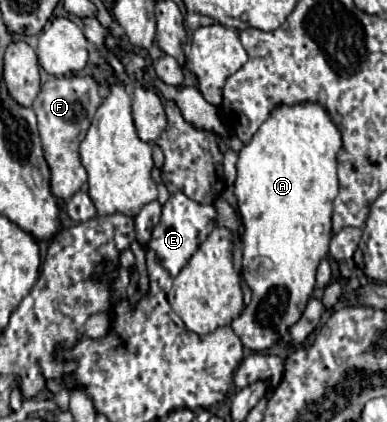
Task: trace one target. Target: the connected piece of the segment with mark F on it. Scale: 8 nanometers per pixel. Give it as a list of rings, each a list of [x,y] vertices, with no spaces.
[[[61,76],[51,78],[41,86],[39,96],[33,102],[33,112],[39,122],[39,136],[45,152],[45,160],[51,168],[51,192],[53,196],[67,200],[87,182],[87,172],[79,160],[81,136],[87,134],[93,114],[101,106],[99,84],[93,76]]]

